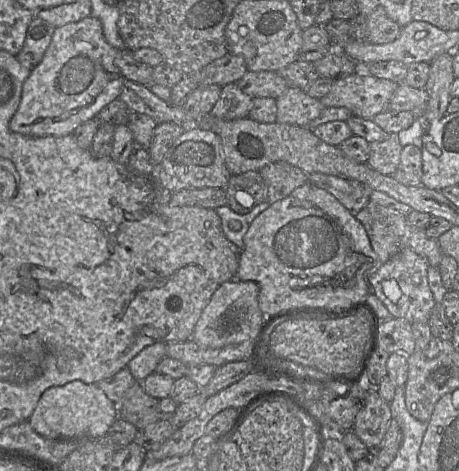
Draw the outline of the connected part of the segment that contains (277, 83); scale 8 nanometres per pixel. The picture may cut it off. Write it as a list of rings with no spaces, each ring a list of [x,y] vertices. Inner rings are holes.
[[[247,71],[237,85],[251,98],[276,99],[289,88],[287,82],[275,71]]]

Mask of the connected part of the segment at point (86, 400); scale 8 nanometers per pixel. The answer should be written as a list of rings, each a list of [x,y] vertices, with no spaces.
[[[79,380],[47,389],[29,418],[33,430],[49,439],[95,439],[107,435],[118,418],[118,405],[113,403],[96,384]]]

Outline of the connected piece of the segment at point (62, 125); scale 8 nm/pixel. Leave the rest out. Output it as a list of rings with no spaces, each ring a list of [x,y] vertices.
[[[91,15],[57,27],[42,60],[23,83],[20,103],[9,121],[9,129],[30,137],[65,136],[72,134],[83,122],[96,117],[103,107],[119,98],[122,89],[125,78],[114,63],[118,50],[106,41],[100,20]]]

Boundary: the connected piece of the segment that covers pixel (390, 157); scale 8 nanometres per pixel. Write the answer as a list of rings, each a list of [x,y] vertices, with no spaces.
[[[397,133],[380,142],[369,143],[367,164],[383,175],[394,175],[398,169],[402,146]]]

